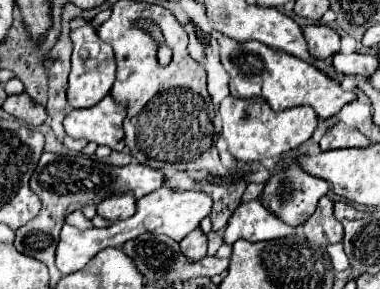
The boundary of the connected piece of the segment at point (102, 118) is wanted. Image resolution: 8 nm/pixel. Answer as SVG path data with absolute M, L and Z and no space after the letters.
M111 95L87 109L71 109L65 117L65 133L73 139L95 141L97 145L109 145L113 151L123 151L123 119L125 107L117 105Z

